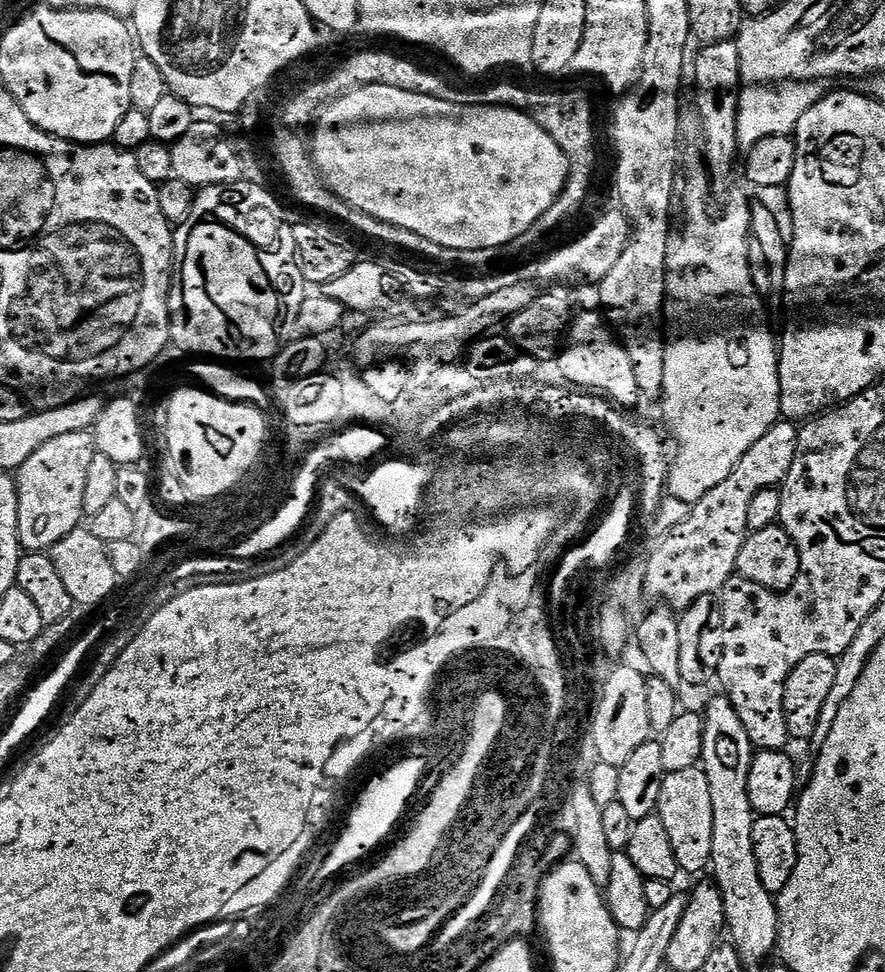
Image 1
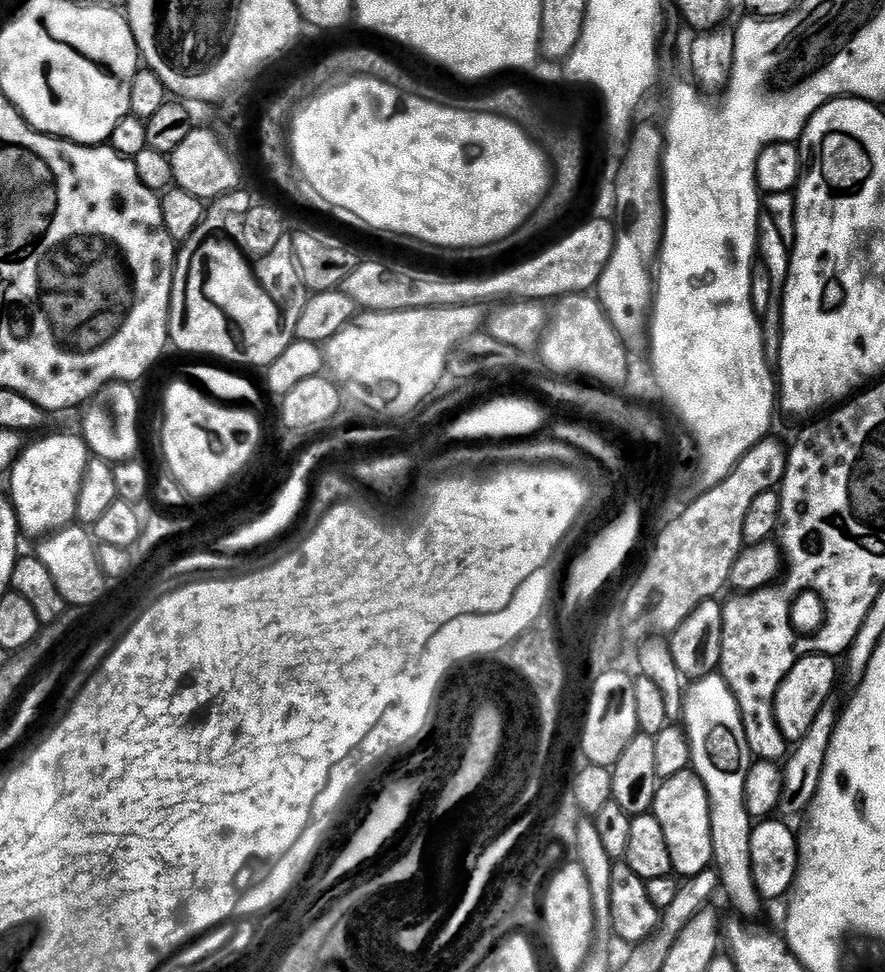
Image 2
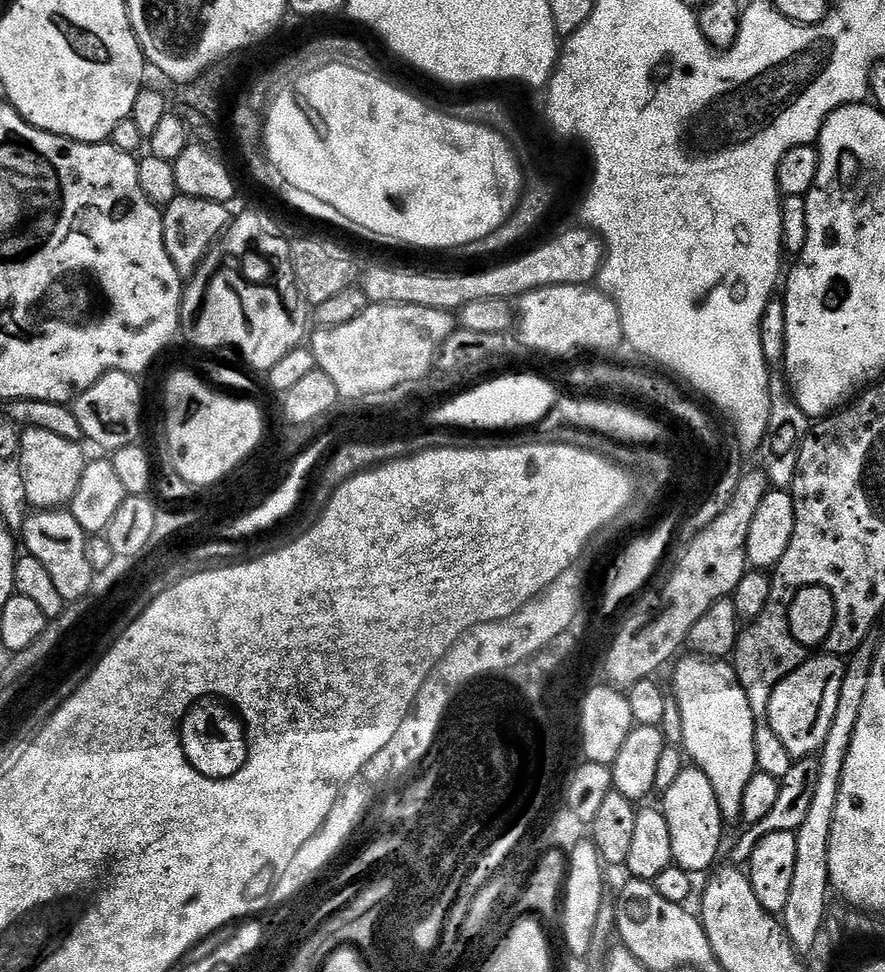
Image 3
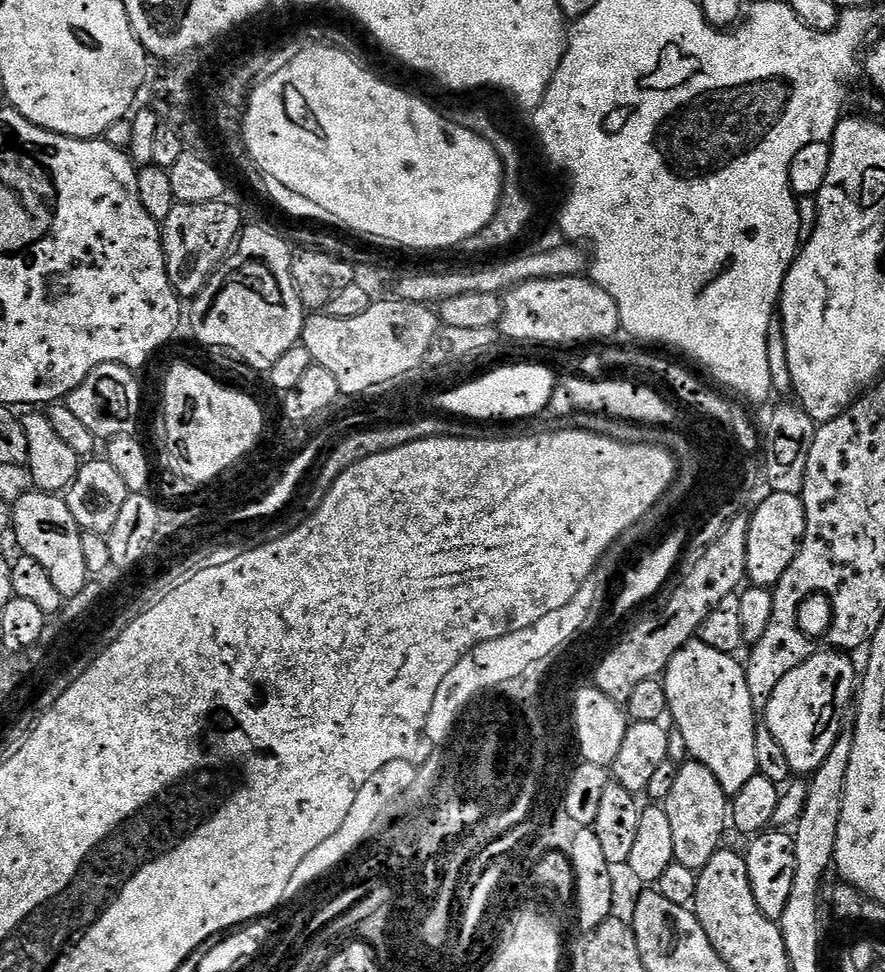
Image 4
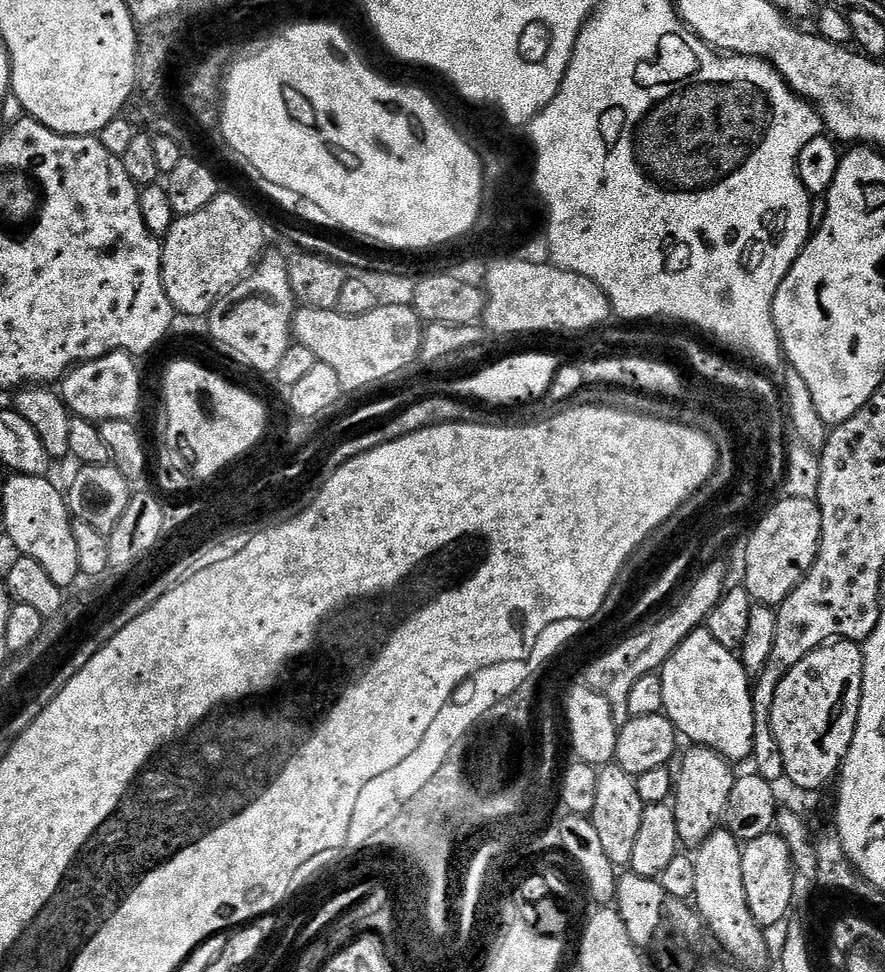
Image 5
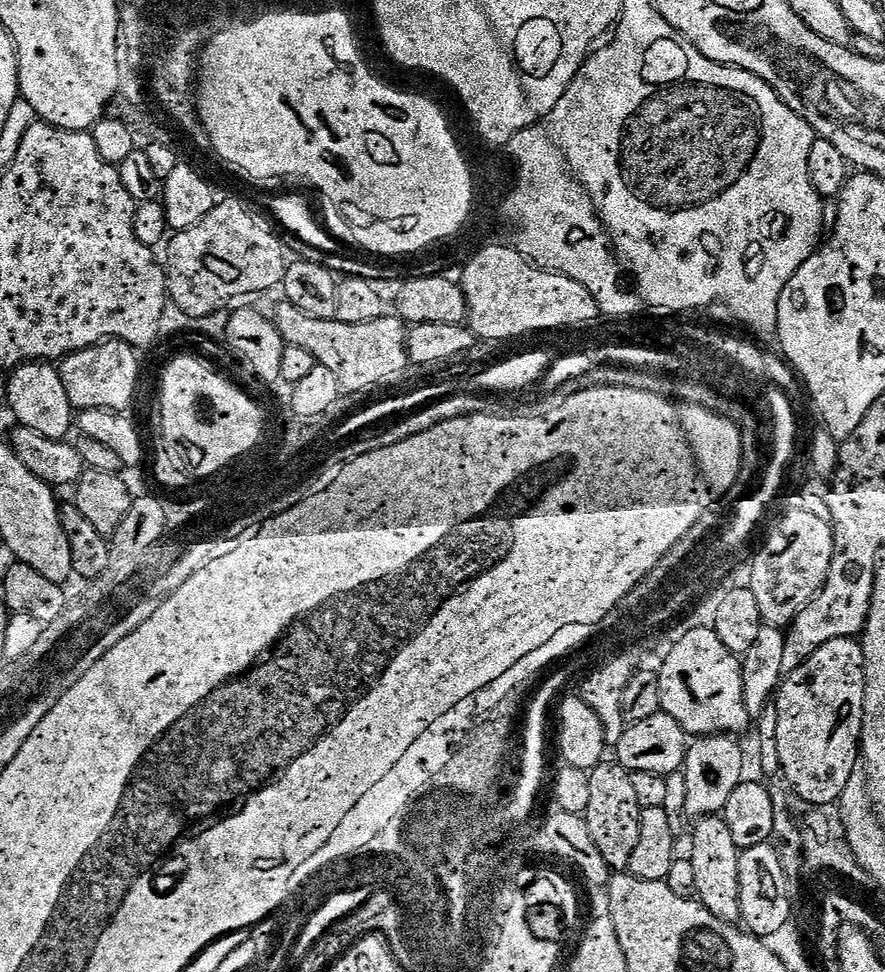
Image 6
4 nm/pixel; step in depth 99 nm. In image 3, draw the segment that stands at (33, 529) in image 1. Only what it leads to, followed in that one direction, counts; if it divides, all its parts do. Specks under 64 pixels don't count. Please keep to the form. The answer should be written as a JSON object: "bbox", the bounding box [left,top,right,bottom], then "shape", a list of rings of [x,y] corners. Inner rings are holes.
{"bbox":[18,426,86,510],"shape":[[[28,426],[20,432],[18,459],[26,486],[26,500],[33,509],[60,510],[71,505],[74,490],[78,490],[78,482],[82,482],[86,463],[86,455],[79,447],[77,441],[59,437],[47,429]]]}

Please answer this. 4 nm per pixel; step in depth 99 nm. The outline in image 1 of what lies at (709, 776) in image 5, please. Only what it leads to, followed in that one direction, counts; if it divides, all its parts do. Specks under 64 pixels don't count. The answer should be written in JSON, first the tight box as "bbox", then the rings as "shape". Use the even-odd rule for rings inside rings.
{"bbox":[656,767,714,873],"shape":[[[703,767],[667,773],[662,782],[662,794],[658,794],[656,812],[662,818],[662,826],[666,826],[666,834],[670,834],[681,873],[700,872],[703,868],[705,871],[712,863],[714,802],[710,802],[710,782]]]}

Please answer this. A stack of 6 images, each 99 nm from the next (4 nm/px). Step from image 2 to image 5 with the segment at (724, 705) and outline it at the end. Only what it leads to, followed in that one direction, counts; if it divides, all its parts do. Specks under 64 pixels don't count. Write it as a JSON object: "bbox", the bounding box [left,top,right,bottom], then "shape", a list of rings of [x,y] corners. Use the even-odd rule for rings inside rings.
{"bbox":[659,630,754,762],"shape":[[[706,630],[691,632],[678,646],[678,650],[664,664],[659,673],[662,682],[664,712],[681,737],[693,745],[709,748],[729,762],[747,761],[754,746],[754,710],[752,709],[752,690],[750,674],[744,668],[736,652],[718,646]]]}

